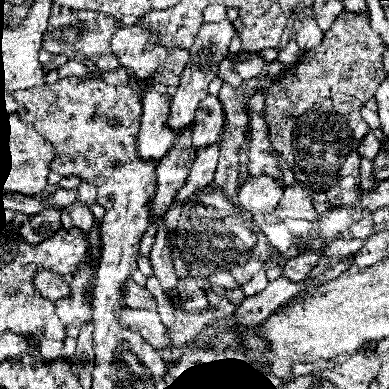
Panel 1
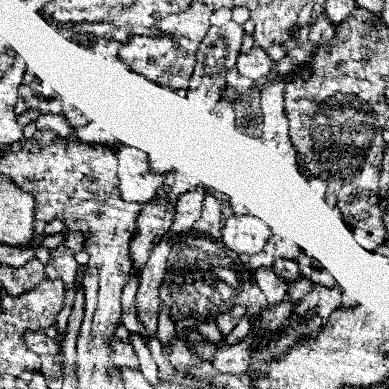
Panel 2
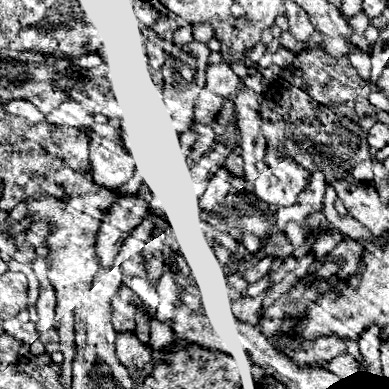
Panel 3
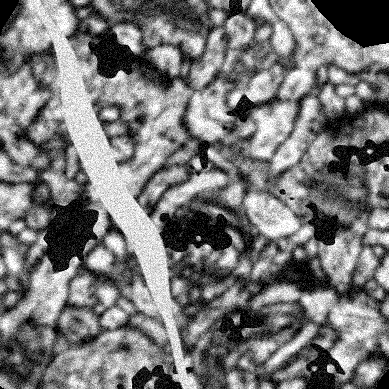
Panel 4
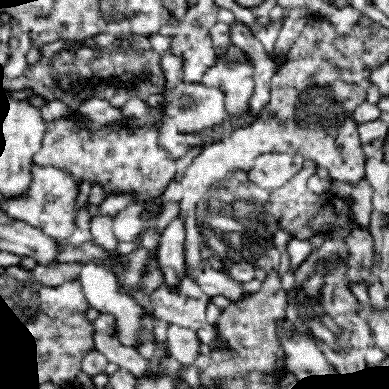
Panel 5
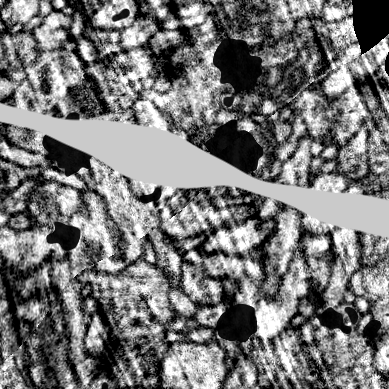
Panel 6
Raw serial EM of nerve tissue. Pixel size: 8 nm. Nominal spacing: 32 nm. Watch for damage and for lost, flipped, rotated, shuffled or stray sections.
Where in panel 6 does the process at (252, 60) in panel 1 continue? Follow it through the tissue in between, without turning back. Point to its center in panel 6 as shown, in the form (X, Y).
(21, 221)

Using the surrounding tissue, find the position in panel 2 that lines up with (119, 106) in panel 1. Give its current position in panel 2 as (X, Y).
(94, 160)

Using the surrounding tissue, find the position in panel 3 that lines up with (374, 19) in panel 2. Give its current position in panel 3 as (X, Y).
(334, 42)

